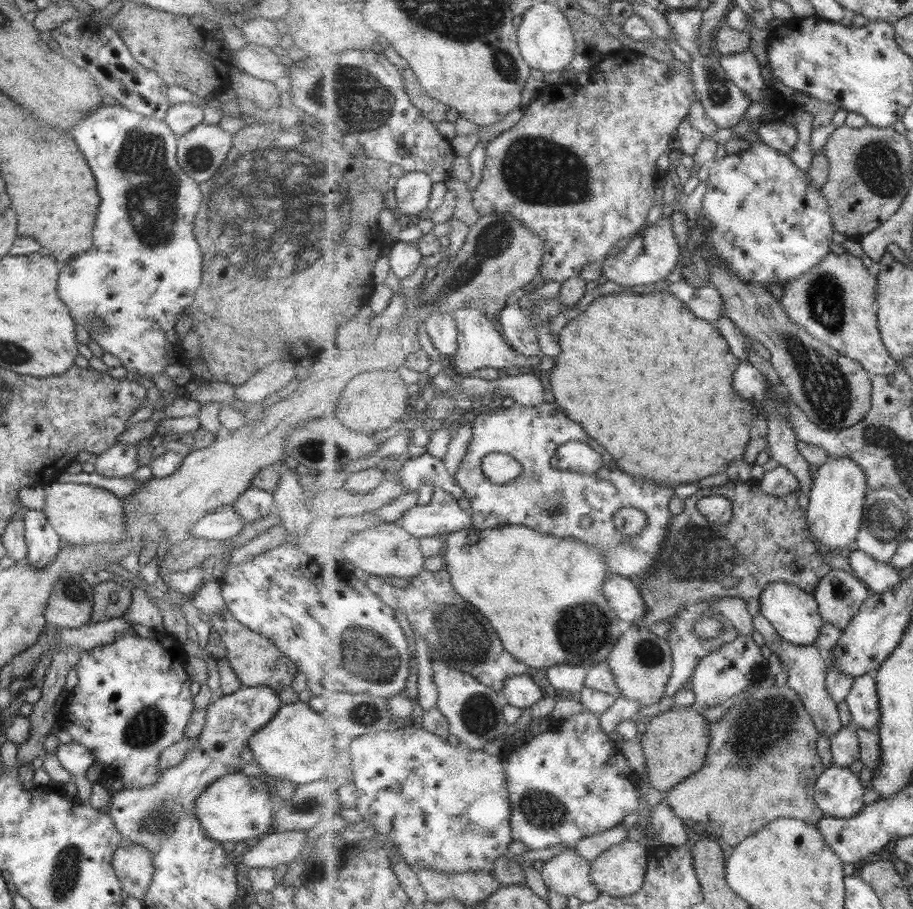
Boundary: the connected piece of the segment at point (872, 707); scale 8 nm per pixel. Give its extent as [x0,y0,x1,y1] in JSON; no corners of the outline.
[846,673,882,730]

